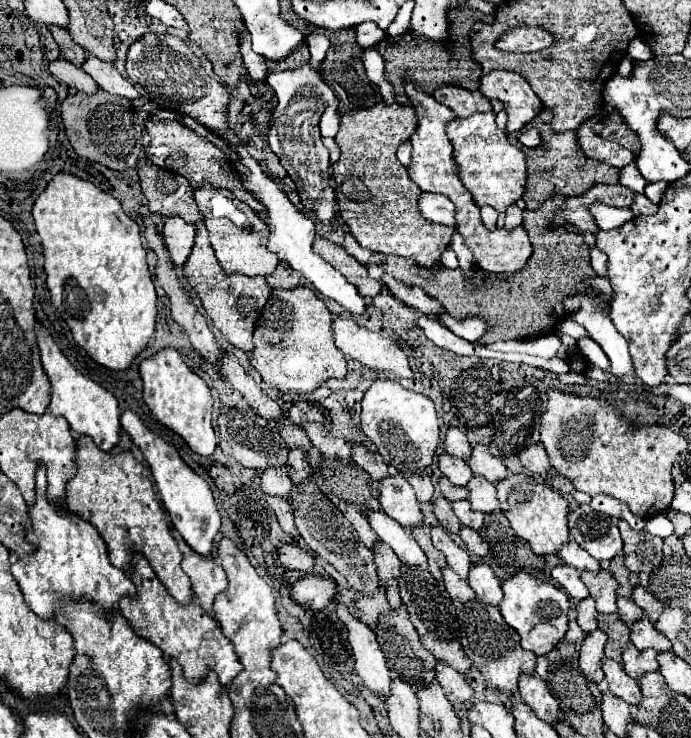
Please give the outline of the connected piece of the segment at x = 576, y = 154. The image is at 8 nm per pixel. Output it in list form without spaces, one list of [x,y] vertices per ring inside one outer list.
[[[542,110],[532,124],[540,130],[542,134],[542,144],[534,150],[524,148],[526,154],[526,164],[528,164],[528,180],[526,180],[526,194],[524,194],[524,202],[526,202],[526,210],[538,210],[542,206],[544,200],[552,198],[554,194],[562,194],[558,190],[558,186],[550,186],[550,184],[610,184],[610,182],[618,182],[618,168],[612,168],[608,164],[600,164],[594,162],[590,158],[586,158],[582,154],[582,148],[576,142],[576,134],[574,132],[556,132],[550,126],[550,110]]]

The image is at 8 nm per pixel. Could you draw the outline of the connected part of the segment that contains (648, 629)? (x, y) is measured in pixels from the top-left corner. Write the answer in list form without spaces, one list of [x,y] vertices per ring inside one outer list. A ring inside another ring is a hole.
[[[642,616],[638,622],[630,626],[630,640],[638,650],[654,648],[656,652],[664,652],[672,648],[670,640],[666,640],[664,634],[660,634],[646,616]]]

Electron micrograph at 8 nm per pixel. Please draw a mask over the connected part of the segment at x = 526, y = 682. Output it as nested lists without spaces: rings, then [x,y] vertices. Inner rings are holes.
[[[534,672],[534,674],[520,674],[518,678],[518,692],[522,700],[536,712],[538,718],[546,722],[558,720],[558,702],[548,690],[546,682]]]

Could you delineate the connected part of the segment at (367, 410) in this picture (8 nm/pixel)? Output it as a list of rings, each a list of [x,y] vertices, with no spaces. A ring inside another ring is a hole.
[[[380,378],[370,384],[362,398],[362,430],[376,444],[384,462],[400,470],[404,476],[412,472],[424,472],[436,454],[440,442],[440,428],[434,402],[418,392],[402,388],[398,382]]]

